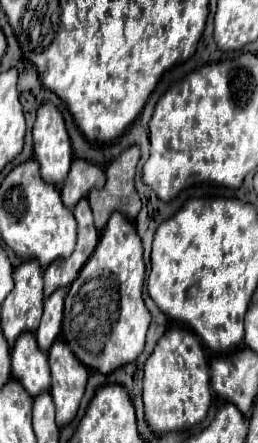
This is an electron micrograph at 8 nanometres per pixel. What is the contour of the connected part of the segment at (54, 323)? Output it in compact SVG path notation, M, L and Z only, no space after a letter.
M66 287L56 289L50 297L44 299L44 315L40 321L40 327L36 331L38 347L46 353L50 345L56 341L62 325L62 307L64 307L64 297L66 297Z

